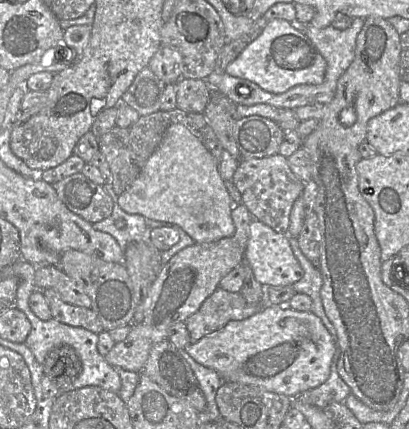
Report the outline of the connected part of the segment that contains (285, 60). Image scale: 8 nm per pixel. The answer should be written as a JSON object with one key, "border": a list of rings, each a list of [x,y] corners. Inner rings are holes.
{"border":[[[282,19],[268,21],[263,32],[232,62],[225,73],[256,83],[264,91],[281,94],[302,84],[323,82],[327,63],[313,42],[290,22]]]}

